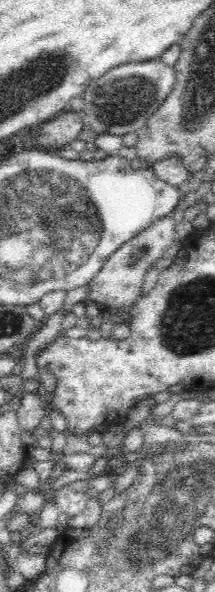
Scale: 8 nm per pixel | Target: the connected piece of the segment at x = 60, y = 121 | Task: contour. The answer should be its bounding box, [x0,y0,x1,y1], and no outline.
[34,110,82,149]

